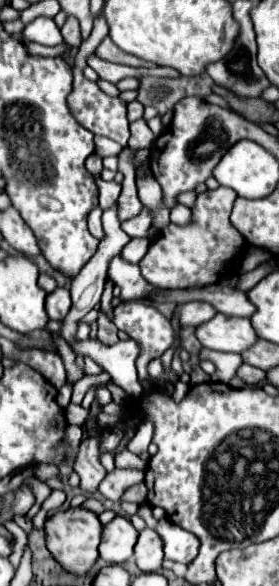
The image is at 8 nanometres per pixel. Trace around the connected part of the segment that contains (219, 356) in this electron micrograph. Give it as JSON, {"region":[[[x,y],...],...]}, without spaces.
{"region":[[[202,348],[198,354],[200,360],[210,360],[216,366],[216,372],[212,376],[214,382],[230,382],[238,370],[238,366],[242,364],[240,354],[224,354],[224,352],[216,352],[216,350],[206,350]]]}

